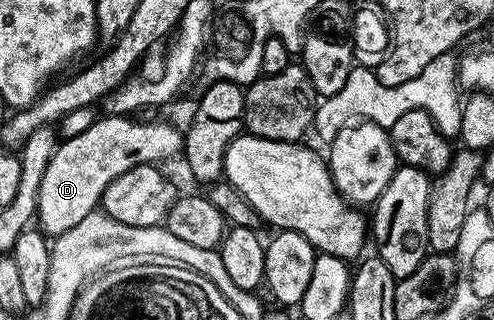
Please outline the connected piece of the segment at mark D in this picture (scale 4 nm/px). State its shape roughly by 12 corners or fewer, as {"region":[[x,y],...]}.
{"region":[[103,115],[55,148],[36,224],[55,238],[141,164],[183,151],[162,120]]}

